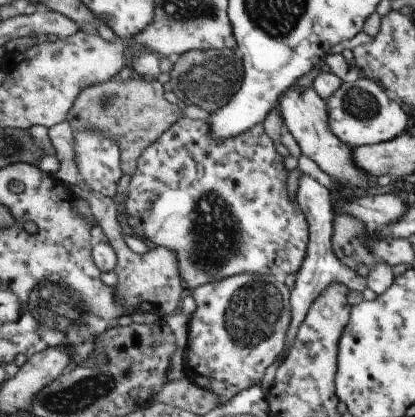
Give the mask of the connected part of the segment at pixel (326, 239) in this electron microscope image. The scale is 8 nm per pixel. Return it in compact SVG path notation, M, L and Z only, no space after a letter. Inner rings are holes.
M303 173L302 177L300 177L300 189L296 198L303 207L304 213L307 214L308 223L311 225L311 243L308 248L307 260L304 261L303 268L296 274L295 286L291 291L292 323L291 328L288 329L287 345L284 347L284 353L280 355L281 362L288 357L292 348L294 348L293 344L297 338L298 328L302 327L310 308L314 305L318 297L320 297L320 291L324 291L328 285L332 285L336 281L340 281L340 285L346 285L352 291L362 291L367 287L365 277L356 274L353 269L340 263L340 260L336 259L336 255L332 253L330 235L332 235L334 212L328 190L320 184L318 179L314 179L312 175Z

